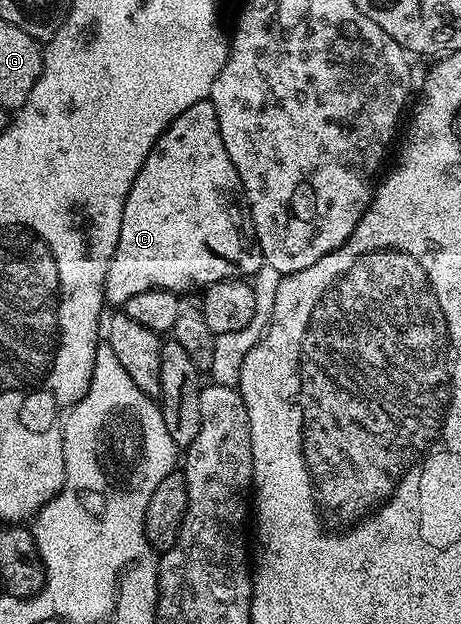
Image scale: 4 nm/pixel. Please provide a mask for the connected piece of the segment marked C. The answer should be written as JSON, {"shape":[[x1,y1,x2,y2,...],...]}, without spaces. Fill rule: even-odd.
{"shape":[[208,100,192,104,192,108,188,108,188,112,180,112,180,116,176,116,176,120,172,120,172,124,156,140,152,152,148,152,148,156,128,192,124,212,120,220,120,236,116,244,116,252,108,264,105,289,106,302,109,305,114,305,114,308,122,308,125,307,128,300,132,300,132,296,140,296,142,292,148,292,149,290,183,292,182,290,190,290,193,286,205,288,213,282,246,280,255,274,263,264,262,250,258,246,258,237,254,235,254,223,250,221,247,207,240,197,238,173,224,148,224,140,220,136,220,120,216,120,216,108]]}

